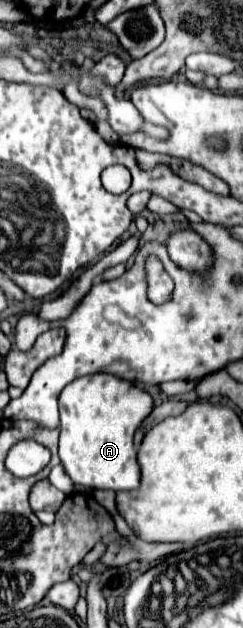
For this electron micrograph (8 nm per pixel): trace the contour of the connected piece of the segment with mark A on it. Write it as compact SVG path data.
M113 374L81 376L67 384L59 396L59 458L69 478L89 490L121 492L139 488L141 468L133 434L151 410L153 398L145 390Z

